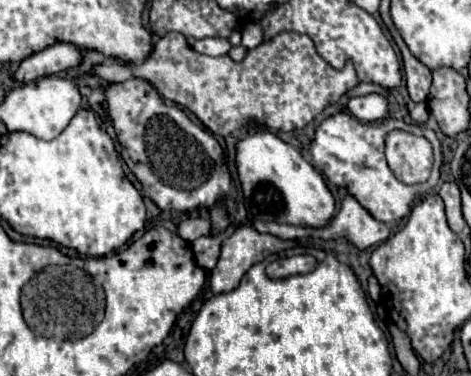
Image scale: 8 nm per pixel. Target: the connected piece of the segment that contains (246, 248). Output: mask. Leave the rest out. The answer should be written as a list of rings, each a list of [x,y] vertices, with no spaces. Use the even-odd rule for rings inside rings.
[[[250,225],[238,227],[230,237],[222,241],[222,253],[216,267],[210,273],[210,289],[214,293],[226,293],[238,287],[242,275],[254,265],[264,261],[270,253],[280,251],[284,241],[274,235],[258,233]]]

